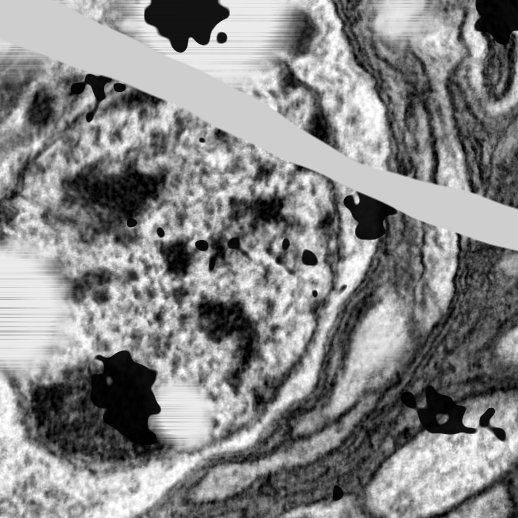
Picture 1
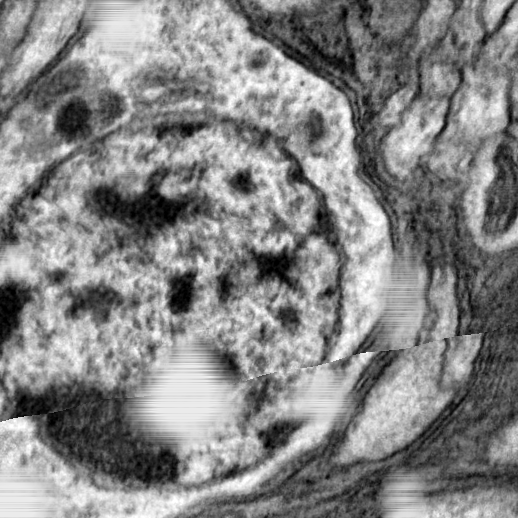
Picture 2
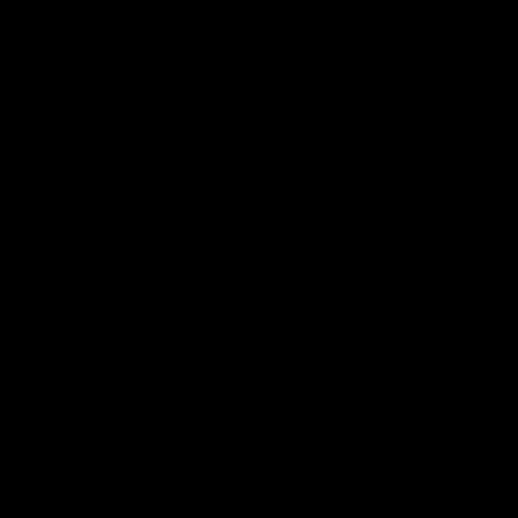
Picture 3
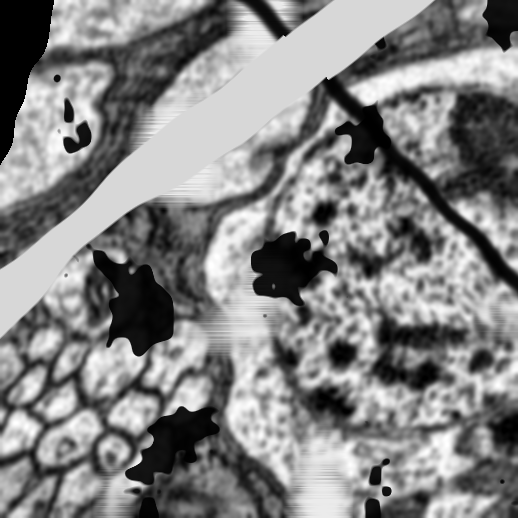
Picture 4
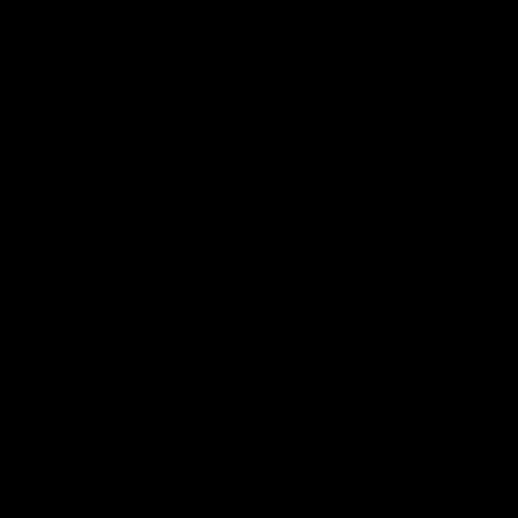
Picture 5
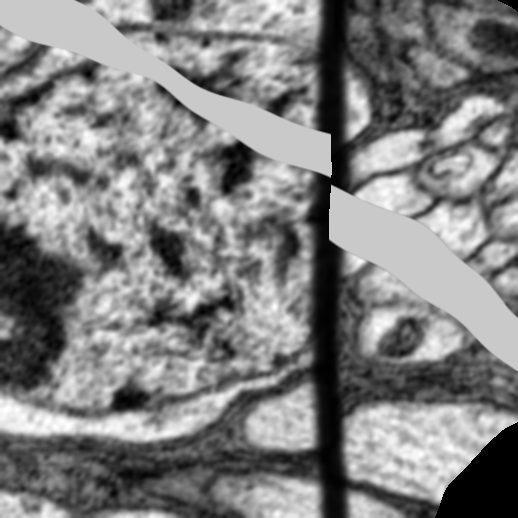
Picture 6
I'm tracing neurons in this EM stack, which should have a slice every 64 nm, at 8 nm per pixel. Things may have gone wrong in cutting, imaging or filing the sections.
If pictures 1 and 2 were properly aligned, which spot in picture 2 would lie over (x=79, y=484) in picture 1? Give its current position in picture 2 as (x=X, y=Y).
(x=80, y=490)

